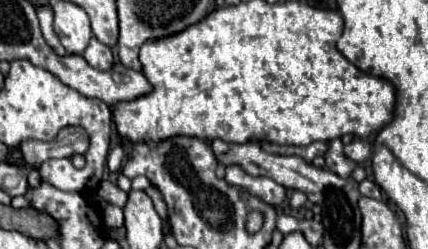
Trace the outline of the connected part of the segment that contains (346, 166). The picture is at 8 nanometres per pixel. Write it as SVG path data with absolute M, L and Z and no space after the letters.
M336 138L330 142L330 148L326 152L326 166L330 172L338 174L340 178L348 178L352 174L352 170L356 168L356 162L350 162L344 154L342 154L342 140Z

